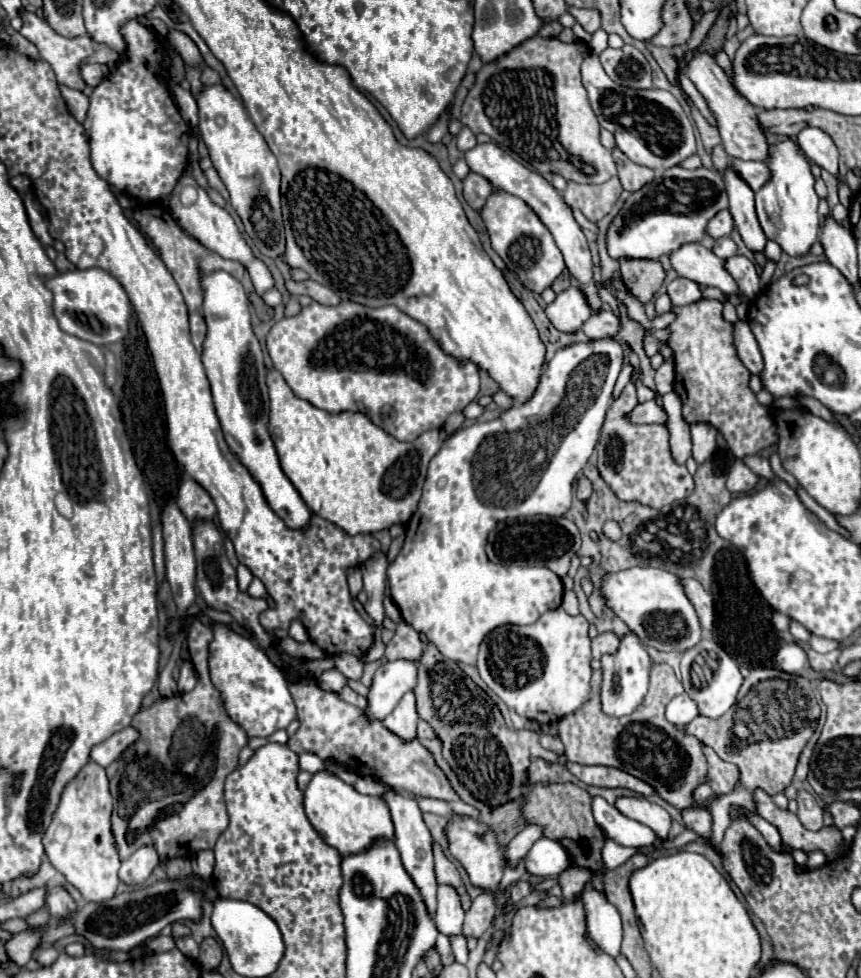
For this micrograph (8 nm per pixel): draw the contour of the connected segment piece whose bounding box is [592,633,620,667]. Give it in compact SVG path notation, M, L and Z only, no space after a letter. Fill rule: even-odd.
M600 633L594 641L592 641L592 667L594 663L604 655L604 653L610 653L610 651L616 651L620 645L620 639L616 633Z

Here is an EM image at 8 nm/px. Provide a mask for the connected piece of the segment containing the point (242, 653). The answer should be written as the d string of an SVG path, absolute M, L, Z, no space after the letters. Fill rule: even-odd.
M226 625L214 627L214 641L210 643L210 677L222 693L228 715L248 733L248 737L270 737L296 719L296 705L280 669L262 649L246 637L232 633Z

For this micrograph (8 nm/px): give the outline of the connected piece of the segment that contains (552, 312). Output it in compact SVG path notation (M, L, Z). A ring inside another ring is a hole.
M576 287L558 293L556 299L544 307L544 313L562 333L576 333L586 323L586 317L592 315L582 291Z

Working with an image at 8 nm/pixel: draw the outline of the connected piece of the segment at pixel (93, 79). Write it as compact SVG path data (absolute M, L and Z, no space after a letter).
M88 63L88 65L84 65L82 77L84 77L84 81L86 81L88 85L92 85L92 87L96 87L96 85L104 79L104 75L100 75L100 65L98 65L98 63Z

